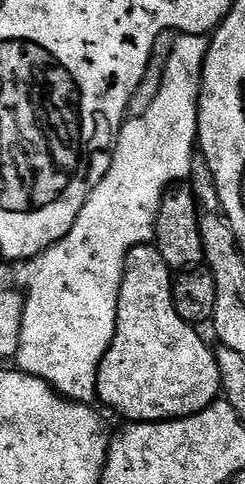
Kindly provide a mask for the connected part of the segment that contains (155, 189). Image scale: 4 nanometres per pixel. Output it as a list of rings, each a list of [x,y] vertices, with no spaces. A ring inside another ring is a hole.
[[[179,34],[175,43],[169,44],[170,56],[166,62],[164,69],[164,77],[162,78],[162,88],[160,93],[156,93],[156,101],[152,101],[152,106],[148,108],[148,113],[136,115],[127,118],[122,124],[122,131],[118,134],[118,142],[114,148],[114,156],[112,157],[112,165],[108,169],[108,173],[100,181],[100,185],[96,185],[96,189],[88,197],[88,201],[84,205],[84,209],[80,209],[80,213],[76,217],[76,221],[72,225],[72,229],[68,229],[68,233],[60,241],[56,241],[51,247],[33,255],[30,259],[19,262],[18,267],[18,283],[17,286],[24,292],[26,304],[24,305],[24,317],[22,318],[22,331],[18,334],[18,353],[16,356],[17,370],[29,373],[32,376],[40,377],[49,384],[58,394],[65,396],[78,403],[91,404],[97,398],[98,383],[98,367],[99,362],[104,357],[104,353],[110,348],[110,342],[114,336],[116,329],[116,313],[118,312],[118,298],[120,297],[120,285],[126,270],[124,269],[124,261],[126,254],[129,253],[131,247],[148,243],[153,240],[154,226],[156,225],[156,217],[160,209],[160,201],[162,194],[166,188],[191,178],[196,162],[196,144],[198,142],[198,96],[202,86],[202,70],[204,69],[204,61],[208,57],[208,49],[210,48],[210,39],[206,35],[184,35]]]

